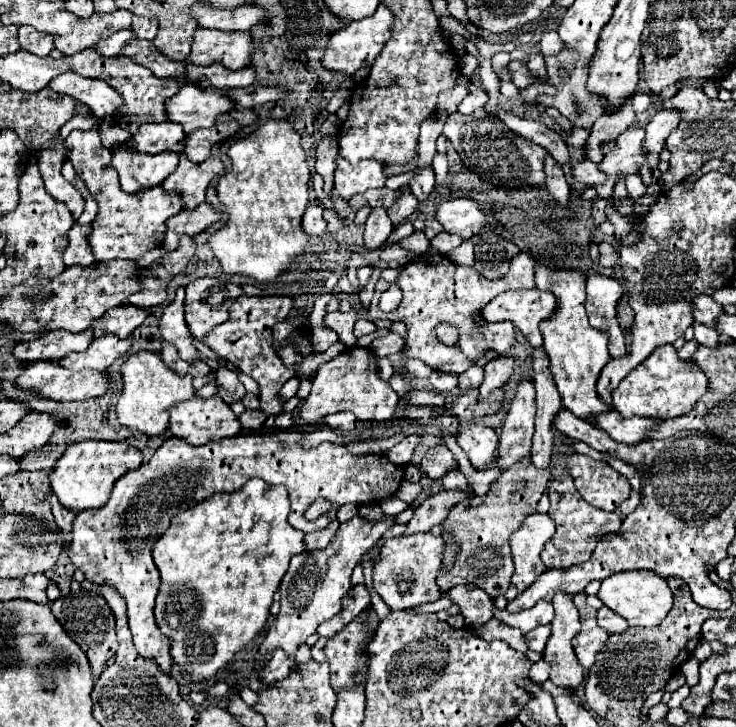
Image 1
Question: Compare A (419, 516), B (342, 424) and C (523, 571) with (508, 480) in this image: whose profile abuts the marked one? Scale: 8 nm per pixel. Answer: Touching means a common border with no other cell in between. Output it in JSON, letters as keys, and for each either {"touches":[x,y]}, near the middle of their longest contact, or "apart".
{"A":{"touches":[455,505]},"B":"apart","C":{"touches":[509,544]}}

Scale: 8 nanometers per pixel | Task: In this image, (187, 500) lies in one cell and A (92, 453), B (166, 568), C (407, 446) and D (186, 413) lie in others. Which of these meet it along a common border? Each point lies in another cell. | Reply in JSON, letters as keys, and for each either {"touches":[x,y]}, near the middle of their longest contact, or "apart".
{"A":{"touches":[103,504]},"B":{"touches":[192,507]},"C":{"touches":[393,460]},"D":{"touches":[201,445]}}

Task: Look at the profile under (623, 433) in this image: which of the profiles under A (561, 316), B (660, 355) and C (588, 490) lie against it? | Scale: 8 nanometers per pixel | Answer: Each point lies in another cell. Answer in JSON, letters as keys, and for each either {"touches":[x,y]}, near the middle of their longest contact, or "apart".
{"A":{"touches":[600,413]},"B":{"touches":[634,415]},"C":"apart"}

